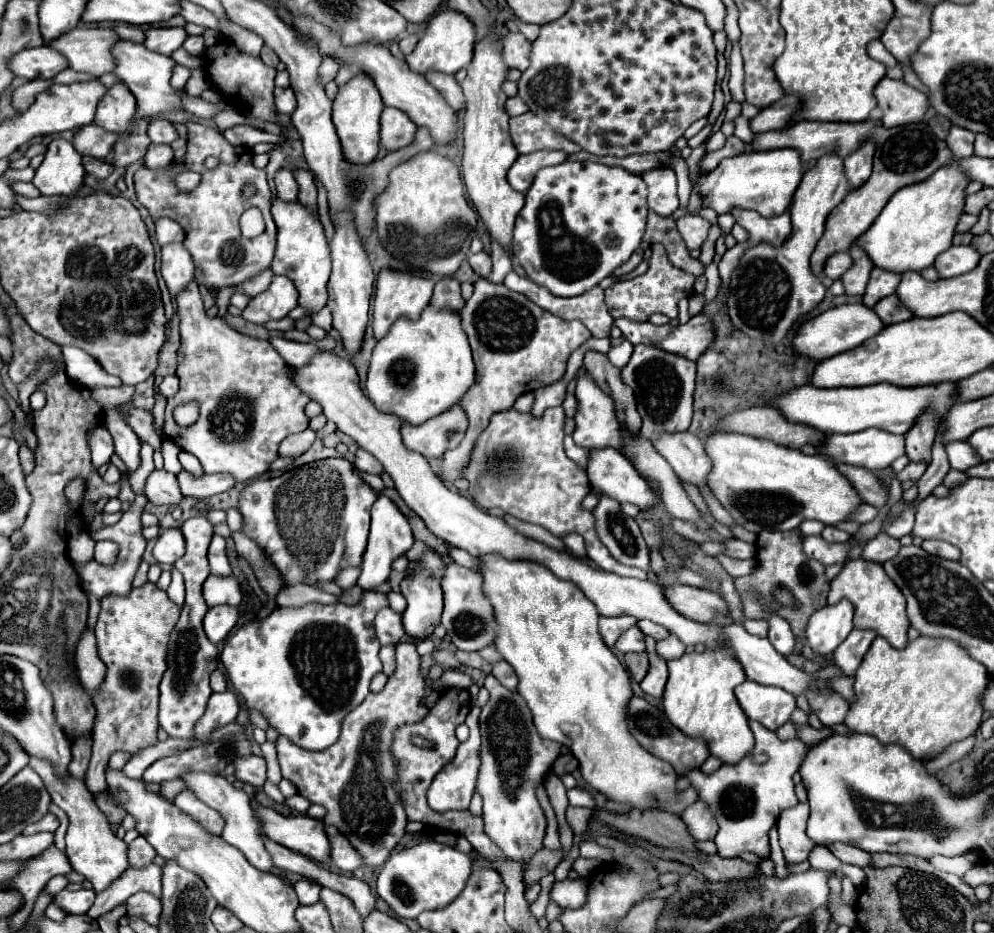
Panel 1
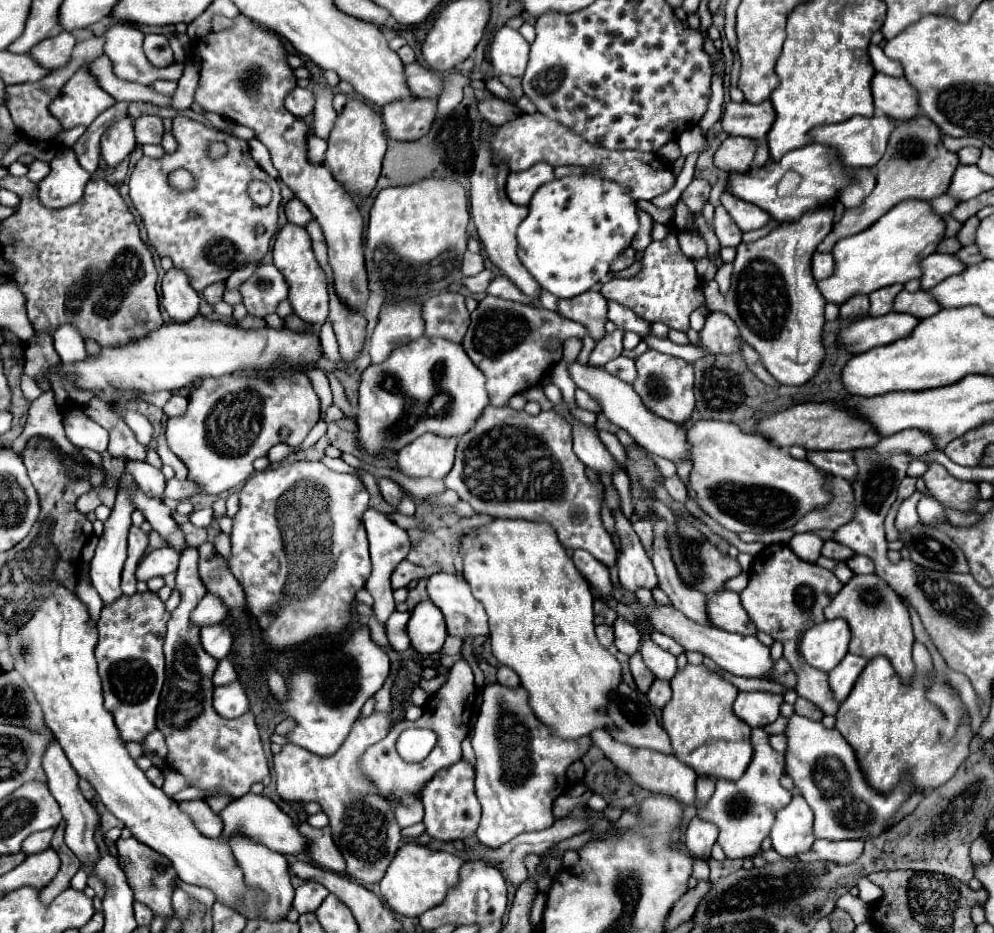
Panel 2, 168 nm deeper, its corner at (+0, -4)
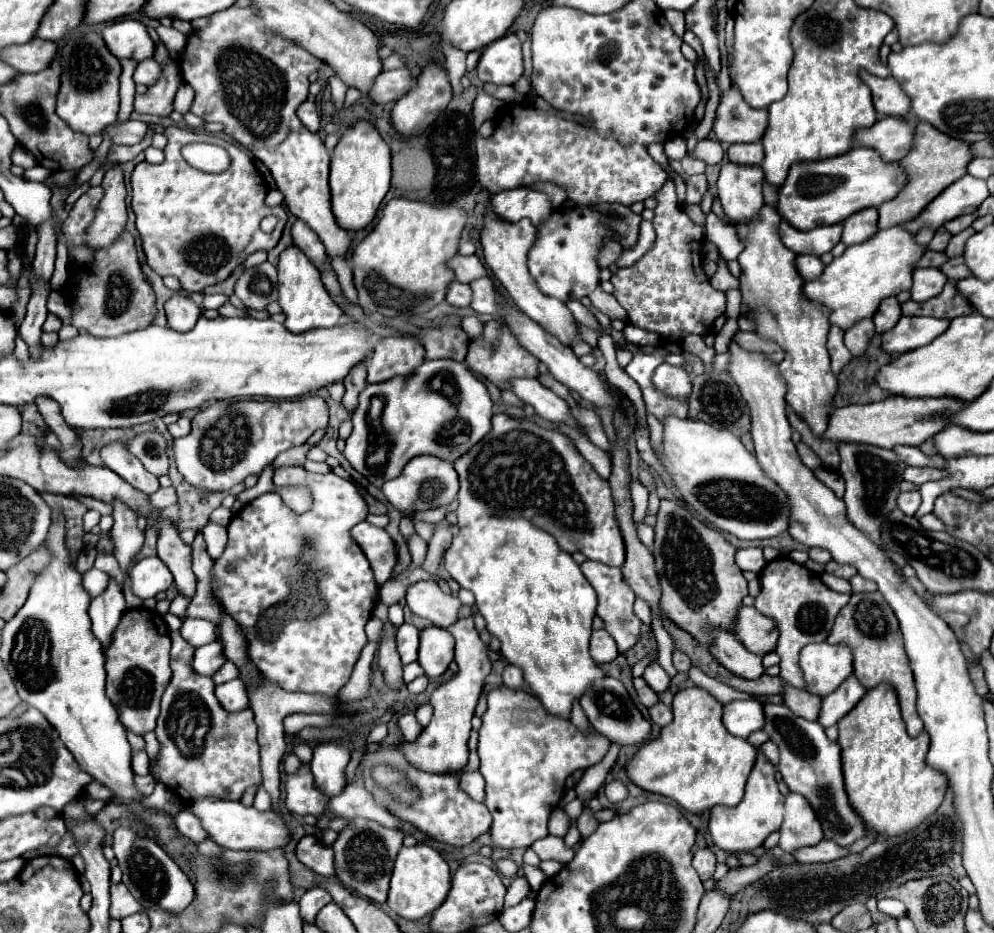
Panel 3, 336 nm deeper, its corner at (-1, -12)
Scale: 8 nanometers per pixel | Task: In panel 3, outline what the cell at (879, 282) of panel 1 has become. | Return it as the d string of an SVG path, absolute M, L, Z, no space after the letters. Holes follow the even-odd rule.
M894 296L886 298L886 300L880 304L878 312L874 314L876 332L878 332L878 334L884 334L884 332L892 330L892 328L896 326L896 322L900 320L900 316L902 316L902 312L900 312L900 302L898 302Z

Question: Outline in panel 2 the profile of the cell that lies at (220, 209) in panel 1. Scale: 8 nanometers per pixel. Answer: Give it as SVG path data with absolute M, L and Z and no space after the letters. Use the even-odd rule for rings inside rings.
M185 116L173 118L173 136L179 142L177 152L165 154L161 160L143 156L137 162L129 178L129 196L157 254L169 256L177 268L189 274L191 286L201 292L215 282L227 280L231 272L243 268L245 264L261 264L269 252L271 238L277 232L277 212L281 204L279 184L257 166L245 140L227 136ZM215 142L227 144L225 156L209 156L209 146ZM177 168L185 168L195 176L195 190L177 192L167 184L167 174ZM251 180L263 180L271 186L273 198L269 206L257 206L251 202L247 196L247 184ZM255 224L263 224L265 232L255 234Z

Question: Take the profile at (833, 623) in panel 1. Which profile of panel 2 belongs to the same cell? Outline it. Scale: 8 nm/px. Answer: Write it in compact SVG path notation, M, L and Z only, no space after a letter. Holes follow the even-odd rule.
M843 618L823 620L821 624L811 626L803 634L799 650L811 666L829 672L847 654L849 638L851 638L851 628Z

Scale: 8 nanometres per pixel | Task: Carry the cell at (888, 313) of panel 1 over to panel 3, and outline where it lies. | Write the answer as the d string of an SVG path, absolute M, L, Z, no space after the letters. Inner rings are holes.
M946 282L944 290L926 300L926 302L914 302L908 300L902 304L902 314L904 316L934 316L934 318L956 318L964 314L972 314L974 308L970 302L958 292L954 282Z

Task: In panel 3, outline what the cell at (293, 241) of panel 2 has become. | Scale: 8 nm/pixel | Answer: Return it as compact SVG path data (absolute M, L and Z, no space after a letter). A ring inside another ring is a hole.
M290 246L280 254L278 292L280 292L278 304L280 304L282 312L286 314L284 326L294 334L302 334L302 332L316 330L316 328L332 328L338 324L338 320L342 316L342 310L328 296L328 292L320 280L318 268L312 266L312 262L308 262L306 254L296 250L296 246Z

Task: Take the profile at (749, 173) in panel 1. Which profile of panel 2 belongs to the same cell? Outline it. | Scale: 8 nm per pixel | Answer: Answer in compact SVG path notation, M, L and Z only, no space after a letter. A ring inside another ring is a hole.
M807 144L803 148L787 152L783 156L783 160L779 160L779 162L769 160L761 168L753 166L747 172L729 172L725 190L731 192L735 198L741 198L745 202L759 206L777 222L795 222L807 210L829 206L847 182L849 182L849 178L847 178L845 168L839 166L839 162L827 162L827 154L823 154L823 146ZM787 172L797 172L801 176L801 180L799 180L797 188L793 190L793 194L781 196L779 194L779 182L783 180L783 176Z

